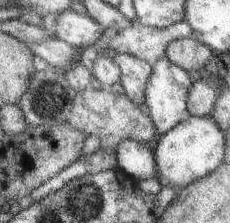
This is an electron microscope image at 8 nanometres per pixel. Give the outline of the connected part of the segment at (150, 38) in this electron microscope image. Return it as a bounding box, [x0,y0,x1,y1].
[98,19,191,65]

